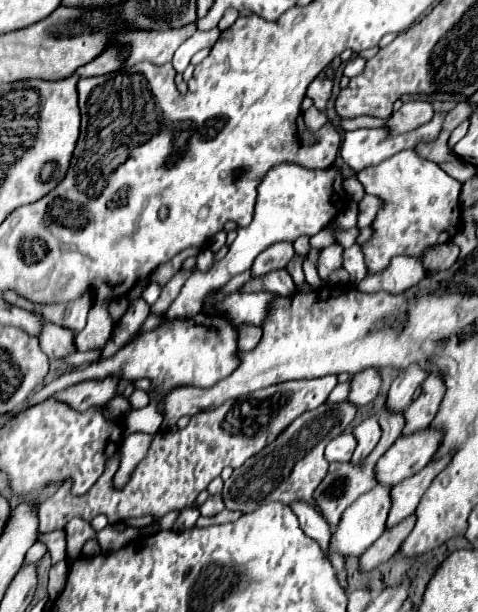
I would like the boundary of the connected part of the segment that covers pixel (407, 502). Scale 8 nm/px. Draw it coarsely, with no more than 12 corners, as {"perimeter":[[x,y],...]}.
{"perimeter":[[449,457],[391,489],[387,529],[415,513]]}

